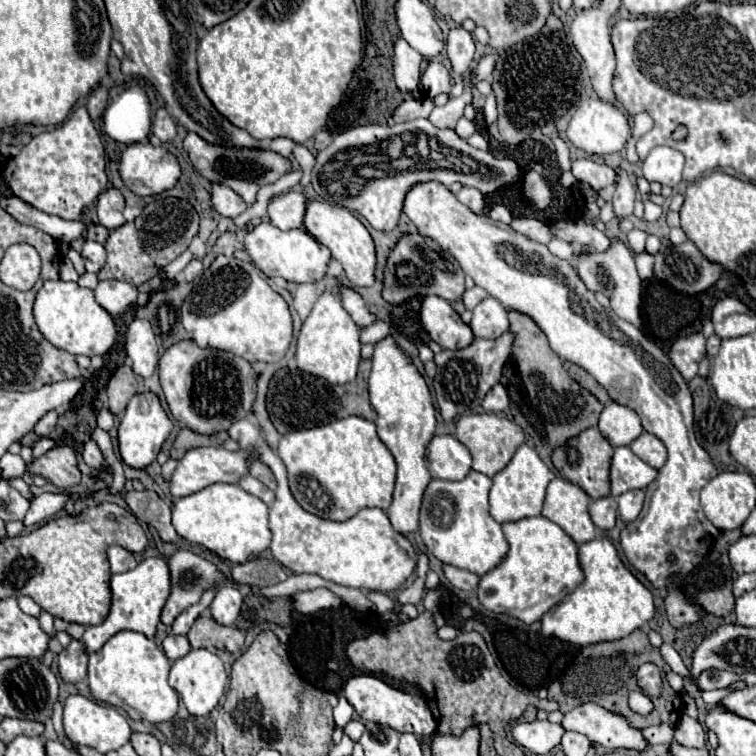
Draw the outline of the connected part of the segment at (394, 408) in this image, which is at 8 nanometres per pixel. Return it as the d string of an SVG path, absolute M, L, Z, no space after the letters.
M385 337L375 345L373 369L369 377L371 405L377 411L377 435L393 453L397 463L397 481L393 503L387 509L391 523L399 533L409 535L419 527L419 507L431 475L425 463L425 451L435 435L435 407L431 403L429 387L425 379L417 373L411 359L397 347L393 337Z

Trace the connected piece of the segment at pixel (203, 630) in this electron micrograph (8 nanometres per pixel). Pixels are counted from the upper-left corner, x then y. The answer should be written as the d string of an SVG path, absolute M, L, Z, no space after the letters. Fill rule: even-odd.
M205 615L195 619L187 637L193 649L213 647L213 649L227 649L229 653L239 651L245 643L245 635L237 627L219 625L213 617L205 617Z

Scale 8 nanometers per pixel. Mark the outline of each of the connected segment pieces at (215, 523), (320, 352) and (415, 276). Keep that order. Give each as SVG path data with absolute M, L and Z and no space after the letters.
M213 483L199 493L175 499L173 527L185 541L197 543L233 563L247 563L249 557L263 553L271 543L267 505L233 483Z
M325 291L317 299L309 317L301 325L301 331L297 337L297 353L295 353L297 367L315 377L327 379L333 385L343 385L347 381L353 381L357 375L359 359L361 359L359 333L361 333L361 329L349 317L349 313L343 309L341 299L337 295Z
M405 233L391 249L385 269L383 269L383 299L389 305L399 305L415 295L437 295L455 303L461 299L465 285L465 273L457 259L441 249L441 245L421 233Z

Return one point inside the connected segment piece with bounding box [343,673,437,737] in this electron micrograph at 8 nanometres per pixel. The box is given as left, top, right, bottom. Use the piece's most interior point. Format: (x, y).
(373, 699)

